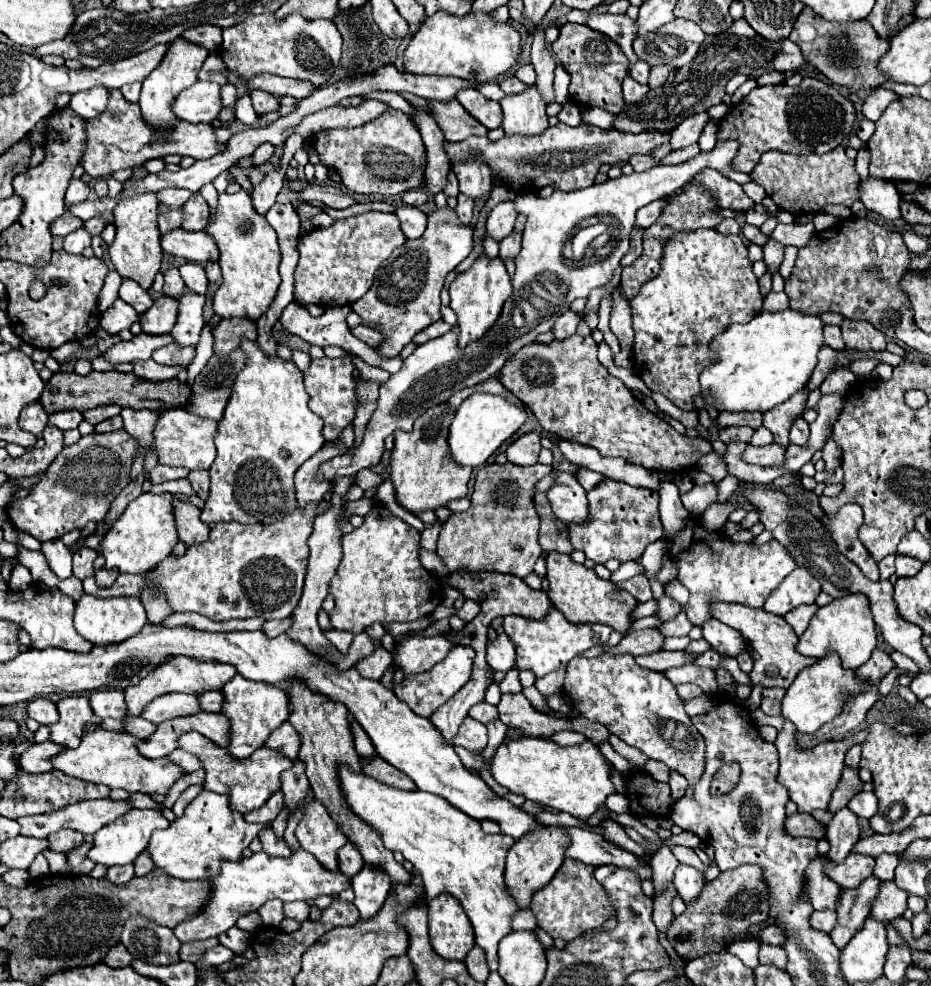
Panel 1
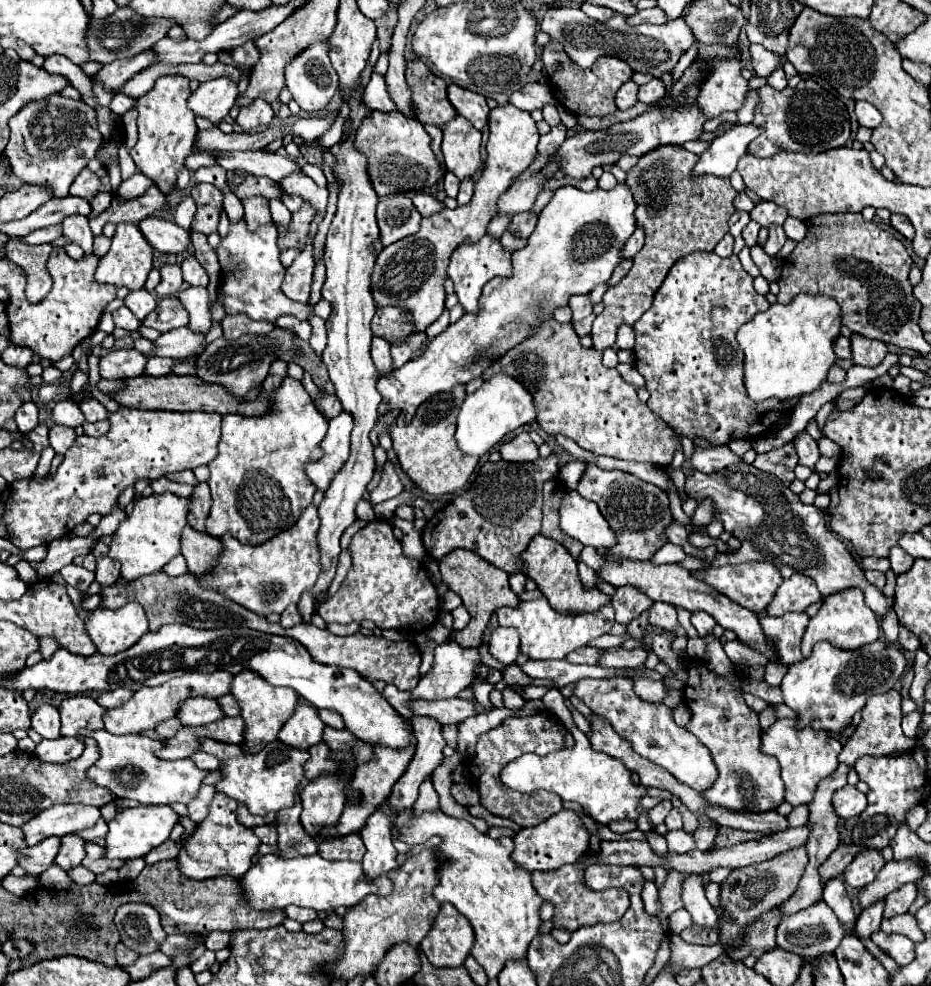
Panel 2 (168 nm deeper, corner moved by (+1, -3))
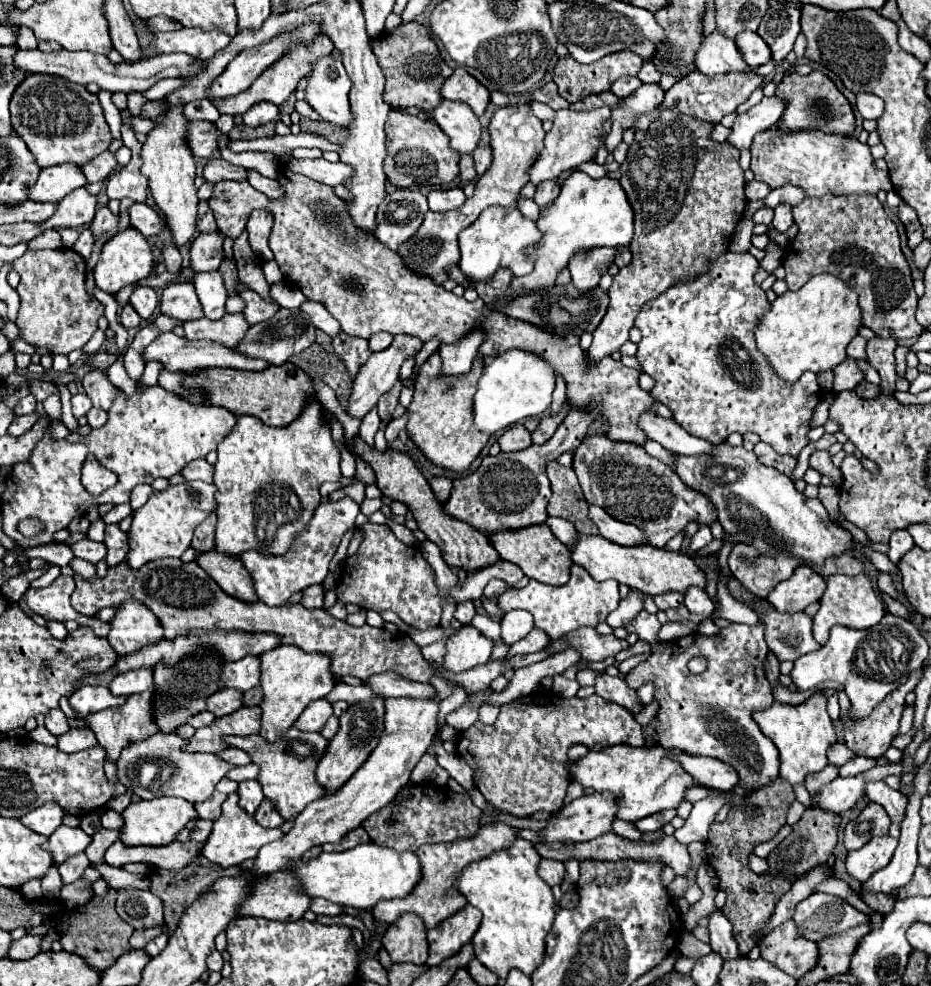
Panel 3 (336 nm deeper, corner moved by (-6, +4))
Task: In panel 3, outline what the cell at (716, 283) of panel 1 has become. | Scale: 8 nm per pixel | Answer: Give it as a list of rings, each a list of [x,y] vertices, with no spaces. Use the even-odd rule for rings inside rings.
[[[724,252],[700,278],[694,278],[686,284],[674,284],[658,298],[648,300],[634,320],[634,326],[642,332],[636,358],[642,364],[642,370],[654,378],[654,386],[650,390],[652,398],[668,406],[672,418],[688,434],[704,438],[712,444],[720,444],[732,432],[754,432],[778,454],[798,458],[800,450],[810,442],[810,420],[816,404],[822,398],[822,390],[814,372],[802,374],[798,382],[782,382],[782,378],[770,370],[766,356],[756,350],[754,326],[758,326],[762,314],[770,310],[770,302],[764,290],[754,282],[758,266],[760,264],[752,254]]]

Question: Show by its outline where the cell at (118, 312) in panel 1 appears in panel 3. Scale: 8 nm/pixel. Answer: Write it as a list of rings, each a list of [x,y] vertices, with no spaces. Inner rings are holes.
[[[126,304],[126,306],[122,308],[122,312],[120,312],[120,324],[122,324],[126,330],[138,328],[138,326],[142,324],[142,318],[138,316],[138,312],[136,312],[130,304]]]

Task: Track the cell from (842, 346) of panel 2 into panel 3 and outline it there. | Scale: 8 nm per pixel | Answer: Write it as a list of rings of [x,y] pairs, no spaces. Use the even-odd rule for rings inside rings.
[[[856,336],[848,346],[848,356],[854,360],[866,360],[866,342],[868,342],[866,338]]]

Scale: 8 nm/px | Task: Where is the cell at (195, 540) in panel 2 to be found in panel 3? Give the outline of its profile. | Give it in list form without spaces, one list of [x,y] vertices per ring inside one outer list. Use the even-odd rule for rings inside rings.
[[[212,550],[208,554],[202,554],[196,562],[226,594],[244,602],[258,602],[250,572],[242,566],[240,558],[218,554],[216,550]]]

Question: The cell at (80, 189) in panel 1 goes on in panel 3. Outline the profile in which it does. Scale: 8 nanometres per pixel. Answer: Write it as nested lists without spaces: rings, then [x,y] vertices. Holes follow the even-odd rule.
[[[106,150],[102,152],[100,156],[96,156],[94,160],[90,160],[88,164],[82,166],[82,172],[86,176],[86,180],[92,184],[92,182],[98,182],[98,180],[106,180],[110,178],[110,174],[118,168],[118,162],[116,162],[116,156],[114,152]]]

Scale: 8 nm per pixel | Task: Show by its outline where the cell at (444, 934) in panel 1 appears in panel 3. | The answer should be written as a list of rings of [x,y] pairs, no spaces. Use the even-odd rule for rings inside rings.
[[[466,906],[454,916],[440,922],[436,928],[428,930],[428,966],[438,966],[438,962],[454,956],[468,940],[472,940],[474,932],[478,930],[482,914],[474,906]]]

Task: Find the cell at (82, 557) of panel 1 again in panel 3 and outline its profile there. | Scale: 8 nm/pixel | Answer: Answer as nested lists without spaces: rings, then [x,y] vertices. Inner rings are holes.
[[[84,538],[84,540],[80,540],[80,542],[74,542],[70,548],[72,548],[74,556],[84,558],[84,560],[88,560],[88,562],[92,562],[92,564],[96,564],[98,560],[102,560],[102,558],[106,556],[106,546],[94,542],[94,540],[90,540],[90,538]]]

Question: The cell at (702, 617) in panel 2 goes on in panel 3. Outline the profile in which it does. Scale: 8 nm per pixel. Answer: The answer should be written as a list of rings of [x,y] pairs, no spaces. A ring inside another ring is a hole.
[[[690,586],[690,590],[686,590],[684,594],[684,606],[690,610],[690,612],[696,612],[696,614],[702,614],[704,618],[708,618],[714,610],[714,602],[710,600],[710,596],[698,588],[698,586]]]

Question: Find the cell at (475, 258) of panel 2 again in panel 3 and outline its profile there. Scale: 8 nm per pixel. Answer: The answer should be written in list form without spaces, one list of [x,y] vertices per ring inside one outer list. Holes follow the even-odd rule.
[[[492,206],[458,236],[462,254],[458,266],[474,282],[490,280],[498,268],[510,268],[516,276],[526,276],[534,268],[534,258],[526,254],[526,246],[538,246],[540,240],[542,232],[536,228],[536,222],[522,216],[518,208],[502,210],[500,206]]]

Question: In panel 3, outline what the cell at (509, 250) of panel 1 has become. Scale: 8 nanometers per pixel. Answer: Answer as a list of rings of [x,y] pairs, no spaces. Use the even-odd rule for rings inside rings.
[[[554,180],[554,182],[540,182],[540,186],[536,188],[536,196],[534,196],[534,202],[542,208],[542,206],[548,206],[556,196],[560,194],[560,182]]]

